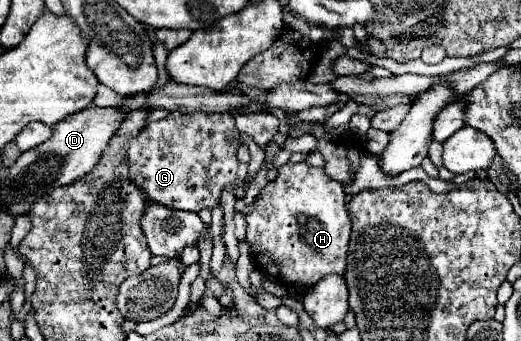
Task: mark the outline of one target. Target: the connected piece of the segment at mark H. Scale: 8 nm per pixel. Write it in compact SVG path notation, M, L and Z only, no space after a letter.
M287 163L279 167L277 177L269 181L259 197L255 209L247 215L247 243L253 253L253 261L263 275L305 293L325 275L343 275L345 257L351 233L351 219L345 207L343 185L329 179L321 167L309 167L307 163Z

